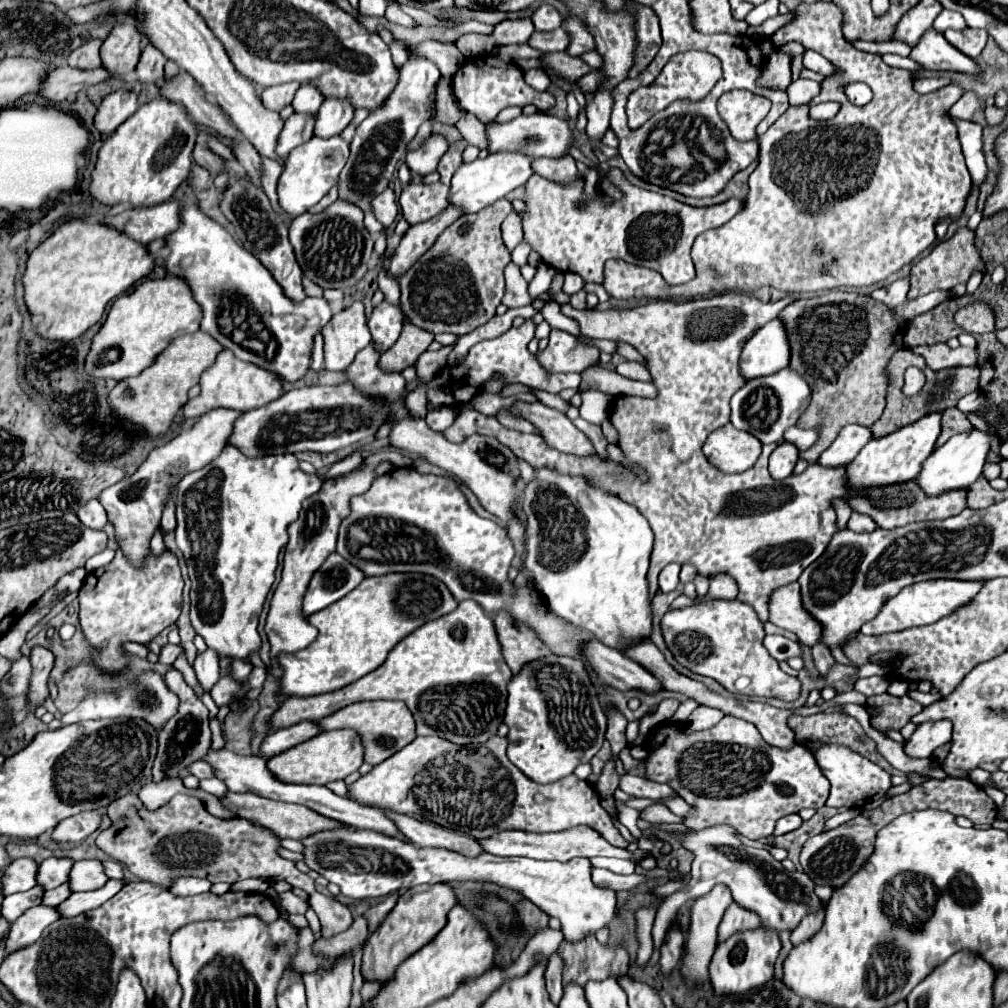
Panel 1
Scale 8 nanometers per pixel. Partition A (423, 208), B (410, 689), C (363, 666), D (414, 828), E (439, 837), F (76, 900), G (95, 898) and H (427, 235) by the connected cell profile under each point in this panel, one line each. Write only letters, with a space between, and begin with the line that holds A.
A
B
C
D E
F G
H

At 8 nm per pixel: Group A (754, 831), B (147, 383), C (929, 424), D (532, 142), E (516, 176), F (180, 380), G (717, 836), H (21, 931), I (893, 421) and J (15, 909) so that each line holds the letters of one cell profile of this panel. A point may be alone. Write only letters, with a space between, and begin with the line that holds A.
A
B F
C
D
E
G
H
I
J

